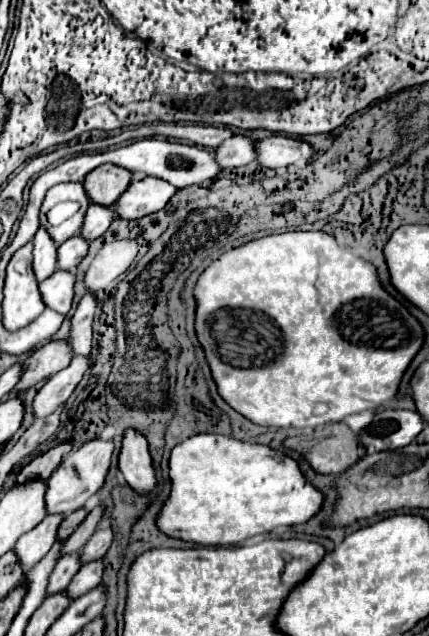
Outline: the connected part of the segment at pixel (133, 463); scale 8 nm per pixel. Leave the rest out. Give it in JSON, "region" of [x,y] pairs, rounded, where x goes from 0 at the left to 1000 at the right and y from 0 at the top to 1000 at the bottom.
{"region":[[[296,673],[287,682],[287,698],[277,708],[277,739],[310,770],[338,777],[361,767],[361,739],[352,730],[343,692],[310,673]]]}

